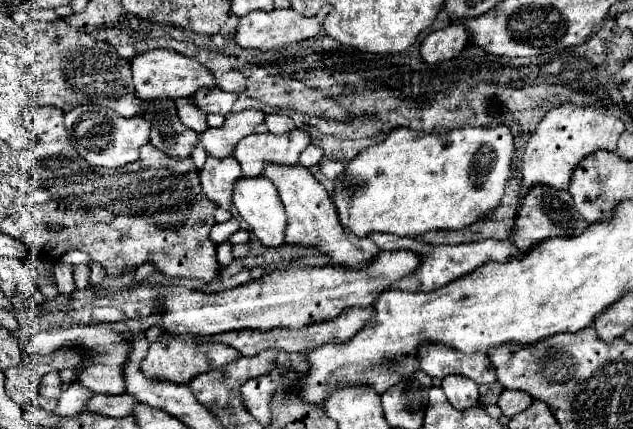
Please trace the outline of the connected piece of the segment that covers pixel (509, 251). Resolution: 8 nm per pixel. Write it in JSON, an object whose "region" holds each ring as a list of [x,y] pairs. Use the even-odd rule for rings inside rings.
{"region":[[[375,232],[375,234],[369,234],[369,238],[371,238],[381,250],[407,248],[407,250],[413,250],[413,252],[423,252],[423,264],[421,264],[421,268],[417,268],[417,272],[411,274],[409,278],[405,278],[403,282],[393,284],[393,288],[409,290],[409,292],[431,292],[431,290],[437,290],[437,288],[449,284],[451,280],[469,274],[471,270],[475,270],[477,266],[481,266],[481,264],[487,262],[487,260],[505,262],[507,258],[521,254],[521,250],[517,250],[511,240],[503,240],[503,242],[497,242],[497,240],[481,240],[481,242],[457,244],[457,246],[443,246],[443,244],[433,246],[433,244],[417,242],[417,240],[409,238],[409,236],[403,238],[403,236],[395,236],[395,234],[379,234],[379,232]],[[405,284],[407,284],[407,286],[405,286]]]}

